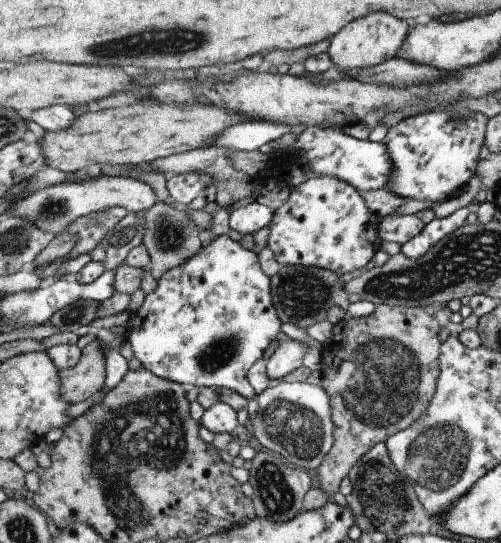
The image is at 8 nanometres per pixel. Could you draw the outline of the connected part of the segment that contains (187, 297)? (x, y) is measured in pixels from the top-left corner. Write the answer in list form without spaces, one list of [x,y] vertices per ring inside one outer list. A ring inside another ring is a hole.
[[[221,234],[215,237],[211,242],[206,242],[188,262],[167,271],[160,280],[157,280],[156,288],[145,296],[140,308],[134,313],[128,314],[128,320],[126,320],[128,326],[127,339],[131,343],[136,359],[140,361],[143,367],[154,372],[155,375],[174,382],[179,382],[188,387],[199,386],[201,388],[205,386],[229,388],[244,395],[247,399],[257,399],[257,390],[251,385],[250,369],[254,366],[254,363],[262,359],[261,357],[265,355],[265,351],[271,347],[271,343],[273,343],[275,339],[279,339],[281,327],[283,327],[282,318],[278,315],[278,310],[274,304],[273,292],[269,290],[271,289],[271,279],[269,279],[269,277],[270,275],[267,275],[267,272],[263,271],[259,253],[255,253],[253,249],[243,247],[239,241],[231,239],[229,235]]]

